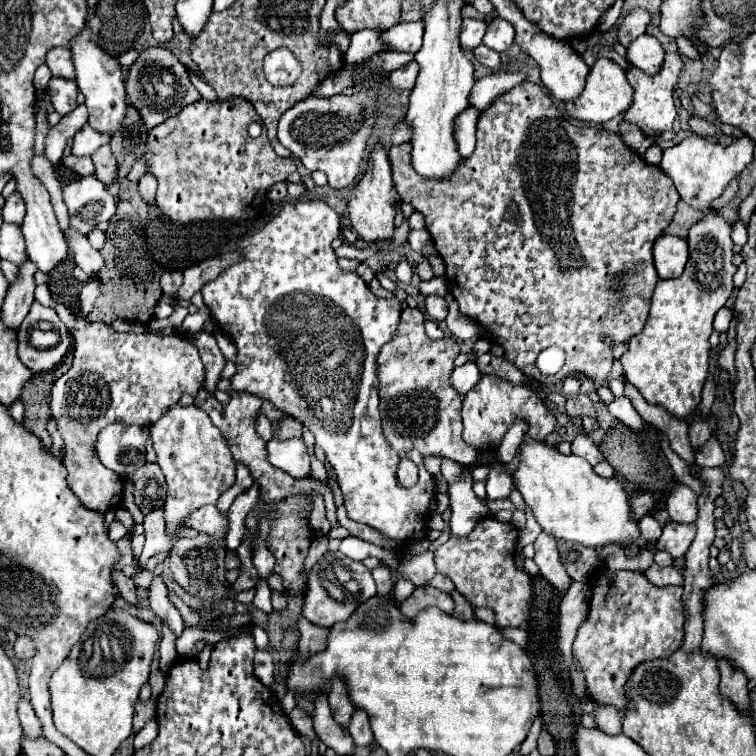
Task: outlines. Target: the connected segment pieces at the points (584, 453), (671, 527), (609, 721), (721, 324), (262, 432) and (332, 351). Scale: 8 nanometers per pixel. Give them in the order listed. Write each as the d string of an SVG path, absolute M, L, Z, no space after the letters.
M578 433L572 441L572 455L578 455L582 459L586 459L590 465L596 465L600 461L604 461L604 455L598 451L598 447L594 445L594 441L584 435L584 433Z
M668 521L662 529L662 537L658 539L658 543L660 543L662 551L668 551L670 555L676 555L674 559L678 559L688 551L694 535L696 535L696 525L694 523Z
M594 705L594 719L606 733L620 733L620 713L612 705Z
M722 307L722 309L716 313L716 319L714 319L714 329L716 329L716 331L724 331L724 329L728 329L730 321L732 321L732 309Z
M258 413L258 417L254 419L254 425L256 425L256 433L258 433L264 441L270 441L270 439L272 439L270 419L268 419L264 413Z
M288 201L282 205L282 209L278 211L278 215L274 219L270 219L258 233L254 233L252 237L244 239L238 249L244 253L244 261L242 263L236 263L232 265L232 269L226 269L220 277L216 277L216 281L210 281L208 285L204 285L202 289L202 295L204 295L204 303L206 307L210 309L210 313L214 315L214 319L220 323L220 327L232 337L232 341L236 343L238 347L238 357L236 357L236 375L230 379L232 385L230 389L232 391L248 391L248 393L254 393L262 399L268 399L274 403L274 407L282 409L284 413L292 413L294 419L302 421L316 437L316 445L324 449L326 453L326 461L334 467L336 471L336 479L338 479L338 485L342 489L342 495L344 495L344 507L348 511L348 517L352 517L352 521L358 521L358 523L366 523L374 529L378 529L382 535L386 535L394 545L396 549L388 549L388 547L382 547L384 551L392 553L398 561L398 567L396 567L396 577L398 579L406 579L410 581L414 587L424 587L430 583L430 579L436 575L436 565L434 565L434 553L432 551L424 551L424 553L412 553L410 551L410 545L414 543L420 543L426 539L426 521L430 519L430 505L434 501L434 477L424 469L424 457L416 451L410 451L408 453L408 459L414 459L414 463L418 465L418 473L420 473L420 479L414 487L406 489L398 483L396 479L396 469L398 469L398 463L400 463L400 457L396 455L396 451L388 445L384 433L382 433L382 419L380 419L380 397L378 397L378 387L380 387L380 381L378 381L378 363L376 363L376 353L380 353L380 349L394 337L396 329L398 329L398 321L400 321L400 313L402 313L402 307L400 307L400 301L396 297L392 299L380 299L376 297L374 293L370 293L368 285L356 275L356 273L344 273L340 271L338 263L336 263L336 255L334 255L334 249L332 249L332 241L338 237L340 233L340 217L336 215L336 211L332 207L328 207L324 201Z

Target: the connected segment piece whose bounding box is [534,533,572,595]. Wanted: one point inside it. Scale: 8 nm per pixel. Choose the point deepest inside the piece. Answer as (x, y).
(547, 558)

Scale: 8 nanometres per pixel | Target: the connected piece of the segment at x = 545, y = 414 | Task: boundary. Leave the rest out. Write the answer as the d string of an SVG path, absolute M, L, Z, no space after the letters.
M482 375L476 389L466 393L464 405L462 405L462 419L464 419L464 431L462 431L464 443L474 447L480 453L496 449L516 419L522 419L528 423L526 435L532 437L534 441L544 441L546 435L556 429L554 415L550 413L550 409L544 405L544 401L538 397L538 393L532 387L512 385L494 375Z

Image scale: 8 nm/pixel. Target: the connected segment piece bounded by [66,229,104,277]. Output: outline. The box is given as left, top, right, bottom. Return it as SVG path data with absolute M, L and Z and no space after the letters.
M68 229L66 235L70 237L70 243L72 243L72 249L76 253L76 265L88 273L90 277L96 277L100 273L100 269L104 267L104 257L100 255L98 249L94 249L88 239L84 235L80 235L78 231L74 229Z

